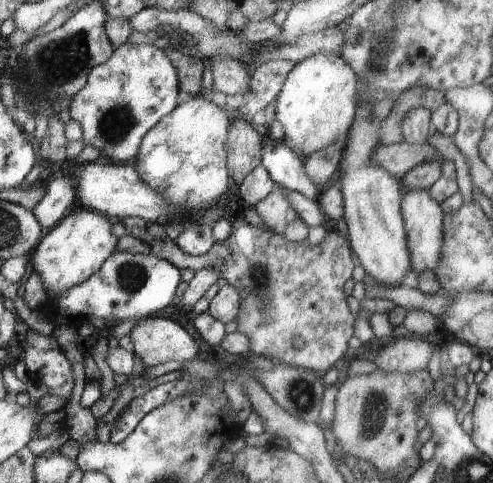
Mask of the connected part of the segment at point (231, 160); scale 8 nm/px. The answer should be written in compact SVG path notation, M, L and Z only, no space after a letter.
M232 118L226 149L231 178L241 185L249 173L262 164L263 136L251 122Z

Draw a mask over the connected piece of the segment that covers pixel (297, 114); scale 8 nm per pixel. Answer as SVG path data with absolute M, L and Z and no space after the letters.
M319 53L298 63L276 98L277 136L288 138L290 147L301 148L303 158L345 139L356 117L359 80L356 70L343 56Z

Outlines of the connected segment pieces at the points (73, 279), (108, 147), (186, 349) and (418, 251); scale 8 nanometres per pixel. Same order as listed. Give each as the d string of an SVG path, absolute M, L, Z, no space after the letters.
M77 210L68 213L43 237L30 257L33 270L41 276L49 298L65 294L99 272L105 261L116 252L119 239L111 232L114 222L109 216L94 210Z
M154 42L149 44L132 44L125 43L121 45L114 52L114 56L107 60L106 63L96 66L91 72L90 77L88 78L88 83L81 92L78 92L67 104L69 107L69 112L71 118L80 124L84 136L84 142L87 145L93 145L99 147L105 155L110 156L117 160L117 162L129 162L131 158L135 158L139 154L140 146L142 145L143 139L146 137L146 134L154 128L155 125L158 125L162 121L163 117L166 117L168 114L171 114L179 105L177 104L177 98L179 98L180 91L180 80L178 77L178 70L175 68L174 62L167 56L167 53L164 49L159 48L155 45Z
M153 317L136 320L130 331L134 353L145 367L156 367L171 361L185 363L197 359L199 344L175 320Z
M422 189L406 190L402 202L403 216L406 221L408 247L410 251L410 268L419 274L431 270L434 274L442 259L444 243L444 208L428 191Z

